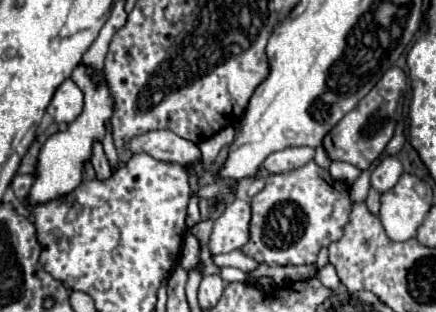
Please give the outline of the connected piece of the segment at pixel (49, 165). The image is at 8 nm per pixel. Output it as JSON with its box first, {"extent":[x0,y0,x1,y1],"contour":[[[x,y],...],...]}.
{"extent":[29,65,113,203],"contour":[[[79,65],[71,75],[71,79],[77,83],[77,87],[85,95],[85,107],[83,107],[83,113],[67,127],[67,131],[59,131],[55,135],[51,135],[45,141],[45,145],[41,147],[39,165],[37,165],[37,173],[35,173],[37,179],[31,187],[29,203],[45,203],[49,199],[55,199],[55,197],[61,197],[61,195],[67,195],[69,191],[73,191],[85,175],[83,161],[91,159],[91,145],[95,141],[101,141],[105,135],[105,119],[109,119],[113,115],[113,99],[109,99],[109,89],[105,87],[105,81],[95,85],[91,81],[91,73],[93,71],[89,71],[89,67]]]}

